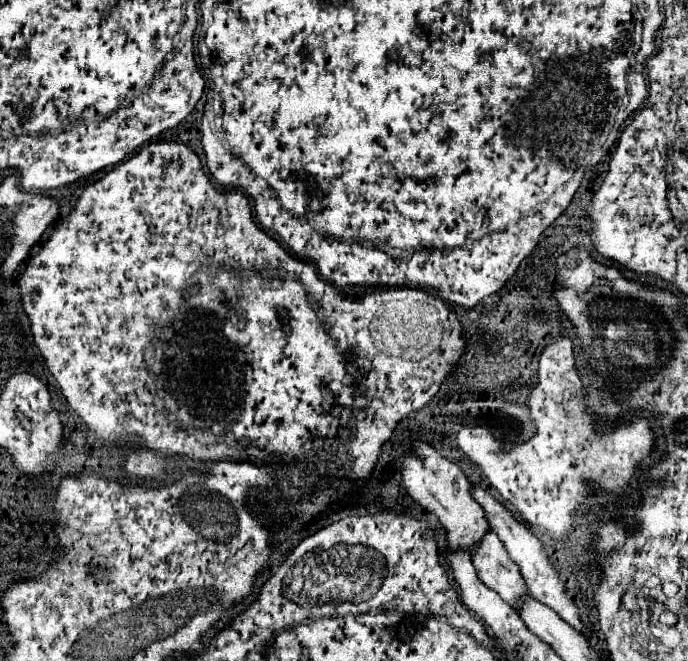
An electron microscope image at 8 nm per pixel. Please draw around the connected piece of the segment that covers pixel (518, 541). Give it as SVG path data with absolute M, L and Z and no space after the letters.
M474 487L472 491L474 491L476 501L480 501L480 505L484 505L484 511L486 511L488 523L492 525L492 531L500 537L500 541L504 541L504 547L506 547L508 555L510 555L512 561L520 567L522 577L524 577L526 587L528 587L528 593L530 593L536 601L540 601L540 603L552 607L552 609L554 609L568 625L572 625L578 633L584 633L584 623L582 623L582 619L580 619L580 611L578 611L574 599L568 595L566 585L560 581L560 575L558 575L556 567L550 563L542 541L540 541L524 523L520 523L502 503L498 503L488 491L484 491L482 487Z

